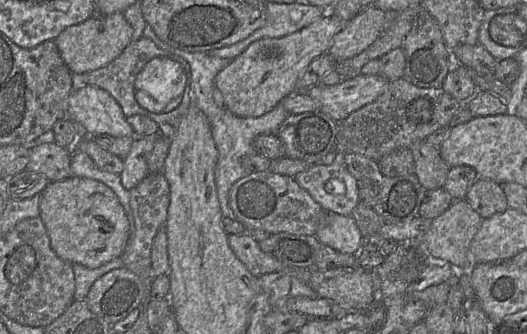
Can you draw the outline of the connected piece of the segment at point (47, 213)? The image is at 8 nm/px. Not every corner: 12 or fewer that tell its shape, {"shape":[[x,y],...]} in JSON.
{"shape":[[90,178],[50,182],[40,216],[50,246],[89,269],[130,235],[115,193]]}

